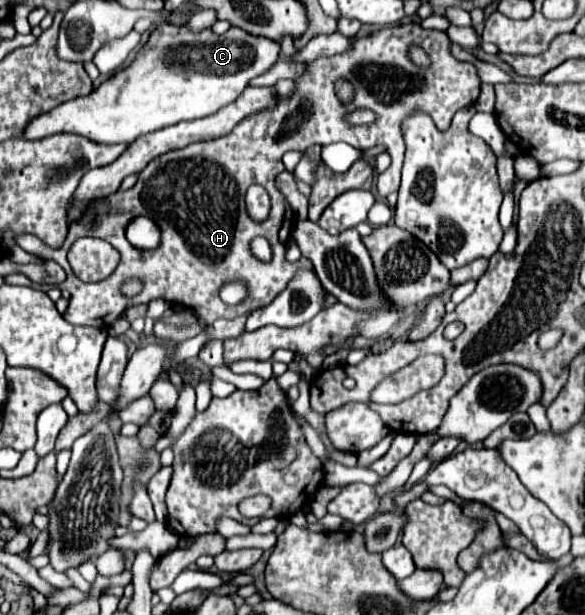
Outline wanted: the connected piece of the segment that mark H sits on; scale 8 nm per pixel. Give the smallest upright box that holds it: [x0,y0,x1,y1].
[16,24,480,330]

